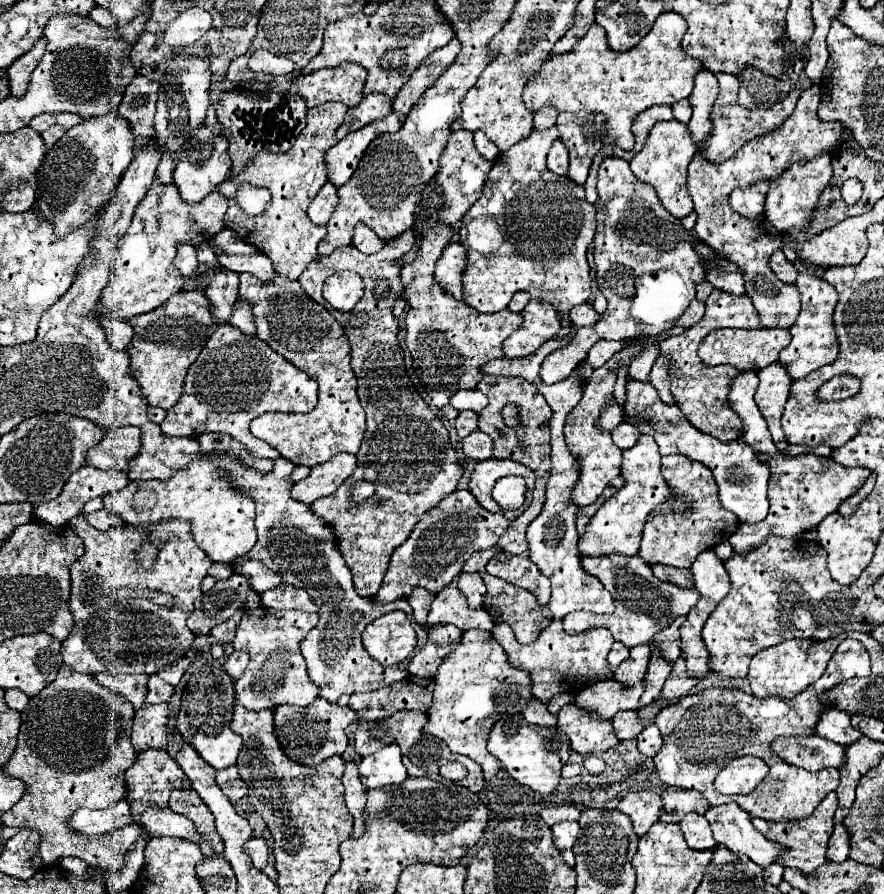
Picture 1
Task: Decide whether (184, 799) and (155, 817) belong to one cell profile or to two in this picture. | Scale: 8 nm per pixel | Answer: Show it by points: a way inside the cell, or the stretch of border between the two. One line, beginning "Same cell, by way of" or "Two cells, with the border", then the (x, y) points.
Two cells, with the border (168, 807), (172, 808), (177, 814), (184, 814), (187, 818), (190, 818), (190, 821), (193, 821), (197, 827), (198, 833), (211, 841), (211, 848)

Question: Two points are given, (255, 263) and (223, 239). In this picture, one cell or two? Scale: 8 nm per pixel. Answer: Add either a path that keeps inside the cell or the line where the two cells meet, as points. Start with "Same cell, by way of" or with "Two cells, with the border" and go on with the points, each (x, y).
Two cells, with the border (221, 252), (227, 254), (254, 254), (258, 251)

